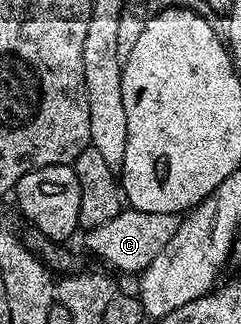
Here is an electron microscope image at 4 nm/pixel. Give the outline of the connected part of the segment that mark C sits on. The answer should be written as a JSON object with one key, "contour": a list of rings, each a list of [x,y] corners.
{"contour":[[[131,208],[121,209],[114,220],[102,224],[98,228],[83,231],[84,246],[90,253],[101,258],[118,270],[125,270],[133,276],[139,275],[170,244],[174,232],[178,232],[182,218],[180,214],[163,214],[162,212],[138,212]]]}

